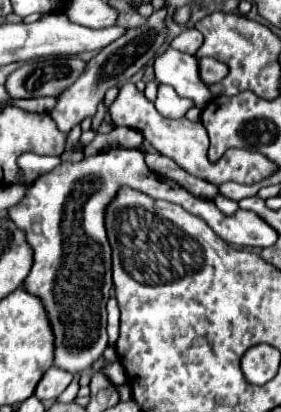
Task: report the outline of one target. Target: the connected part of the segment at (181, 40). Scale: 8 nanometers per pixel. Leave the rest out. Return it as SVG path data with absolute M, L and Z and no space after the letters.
M187 28L171 42L171 48L179 50L179 52L195 54L201 44L203 44L203 34L197 28Z

